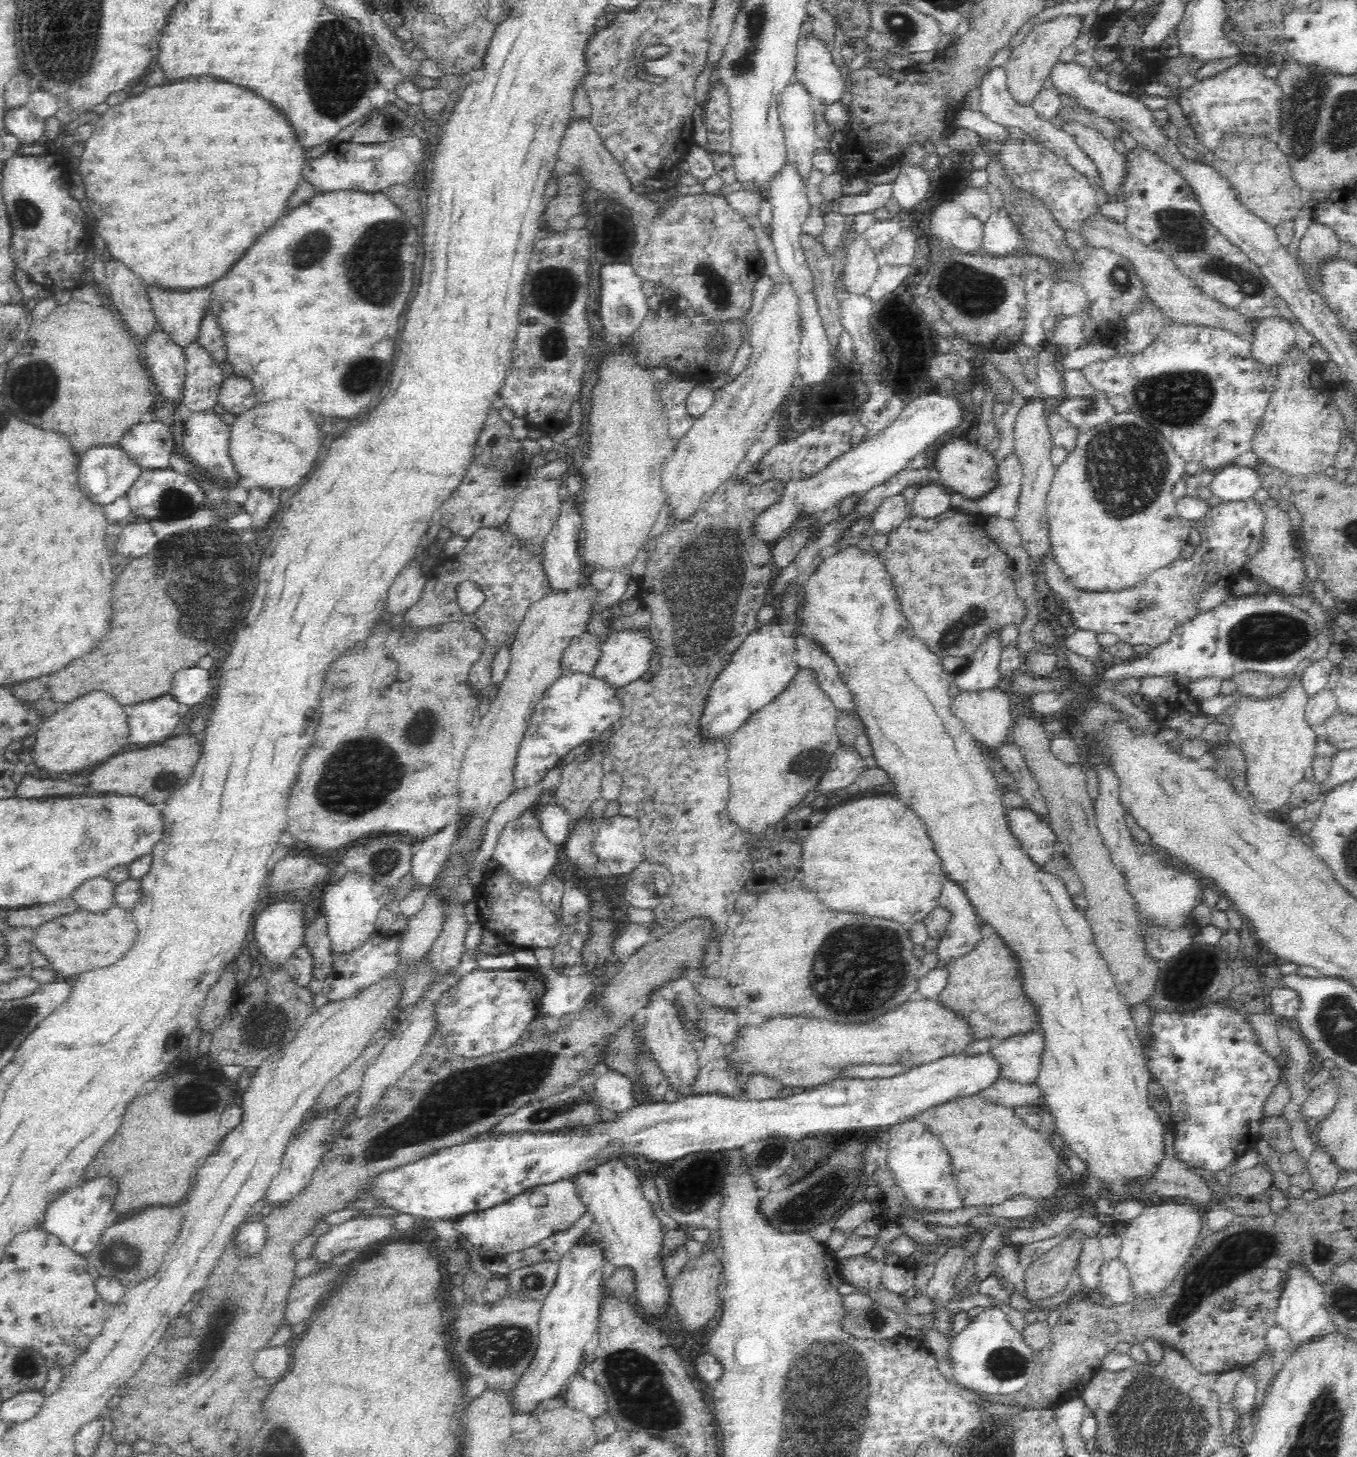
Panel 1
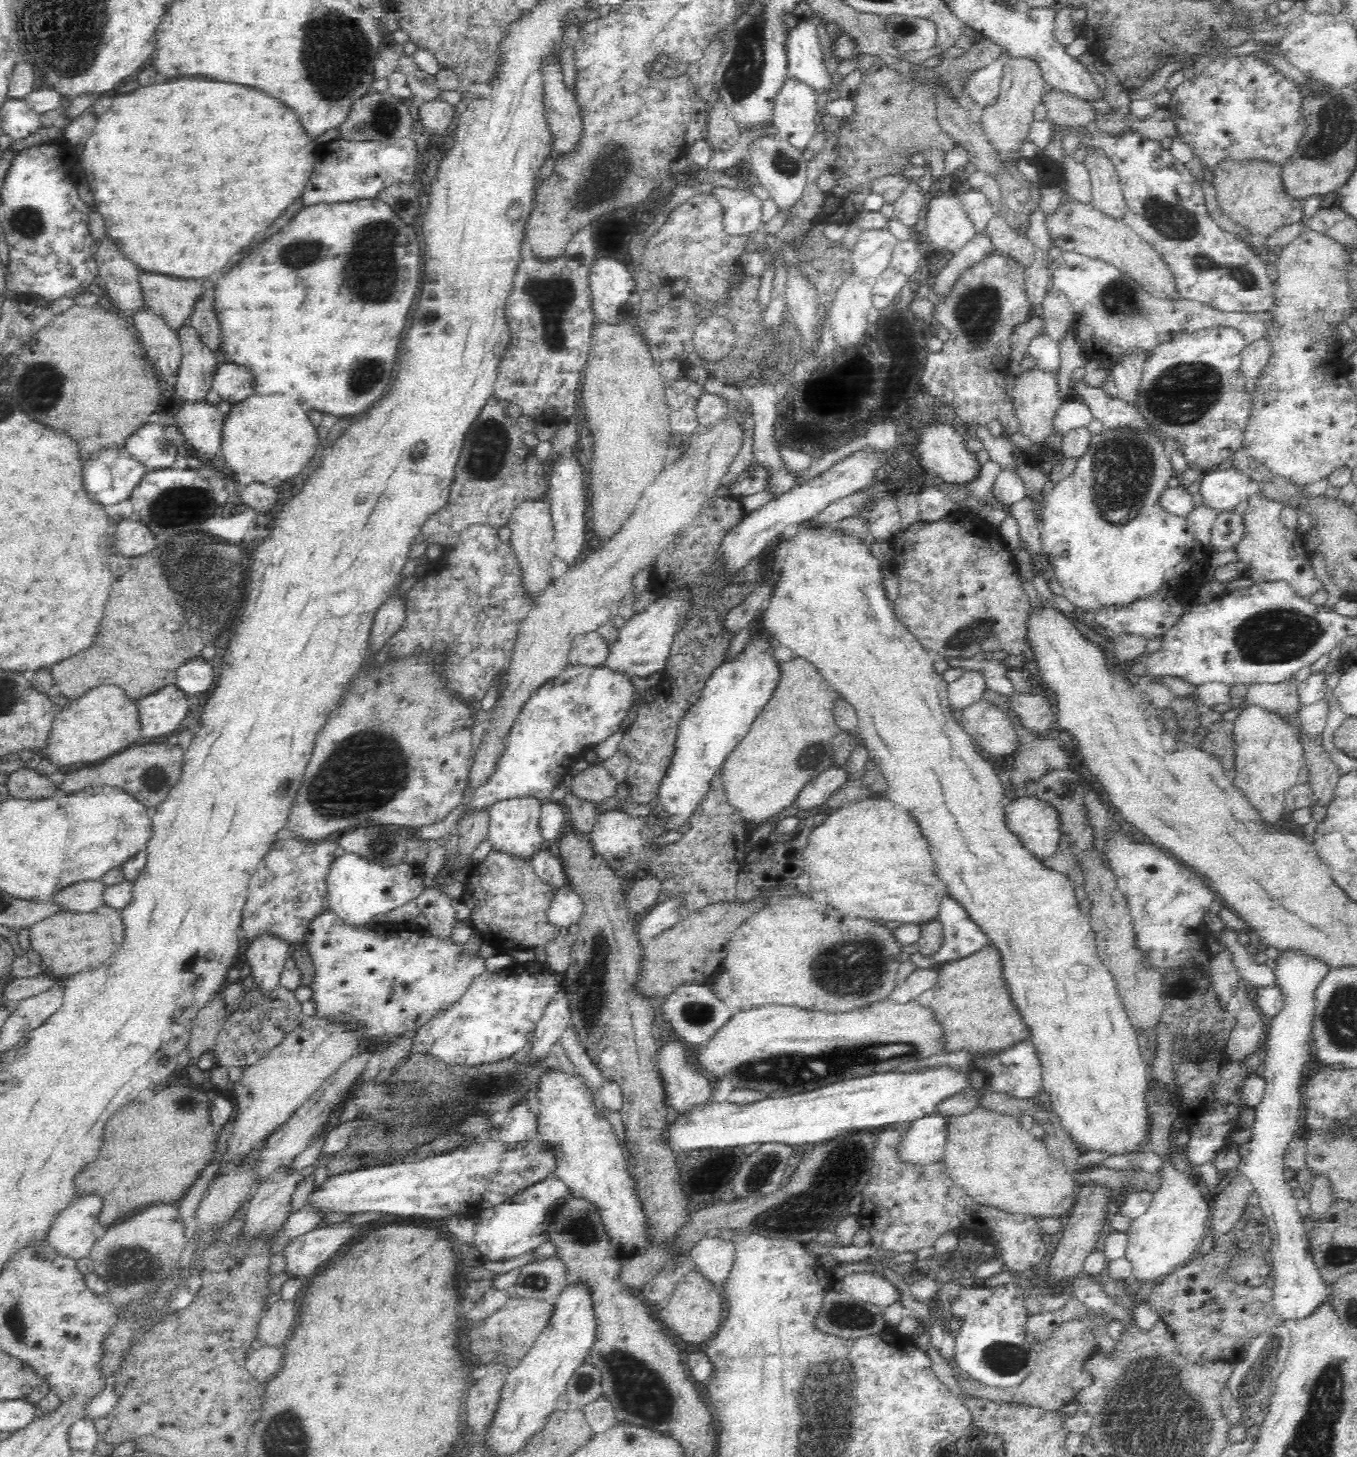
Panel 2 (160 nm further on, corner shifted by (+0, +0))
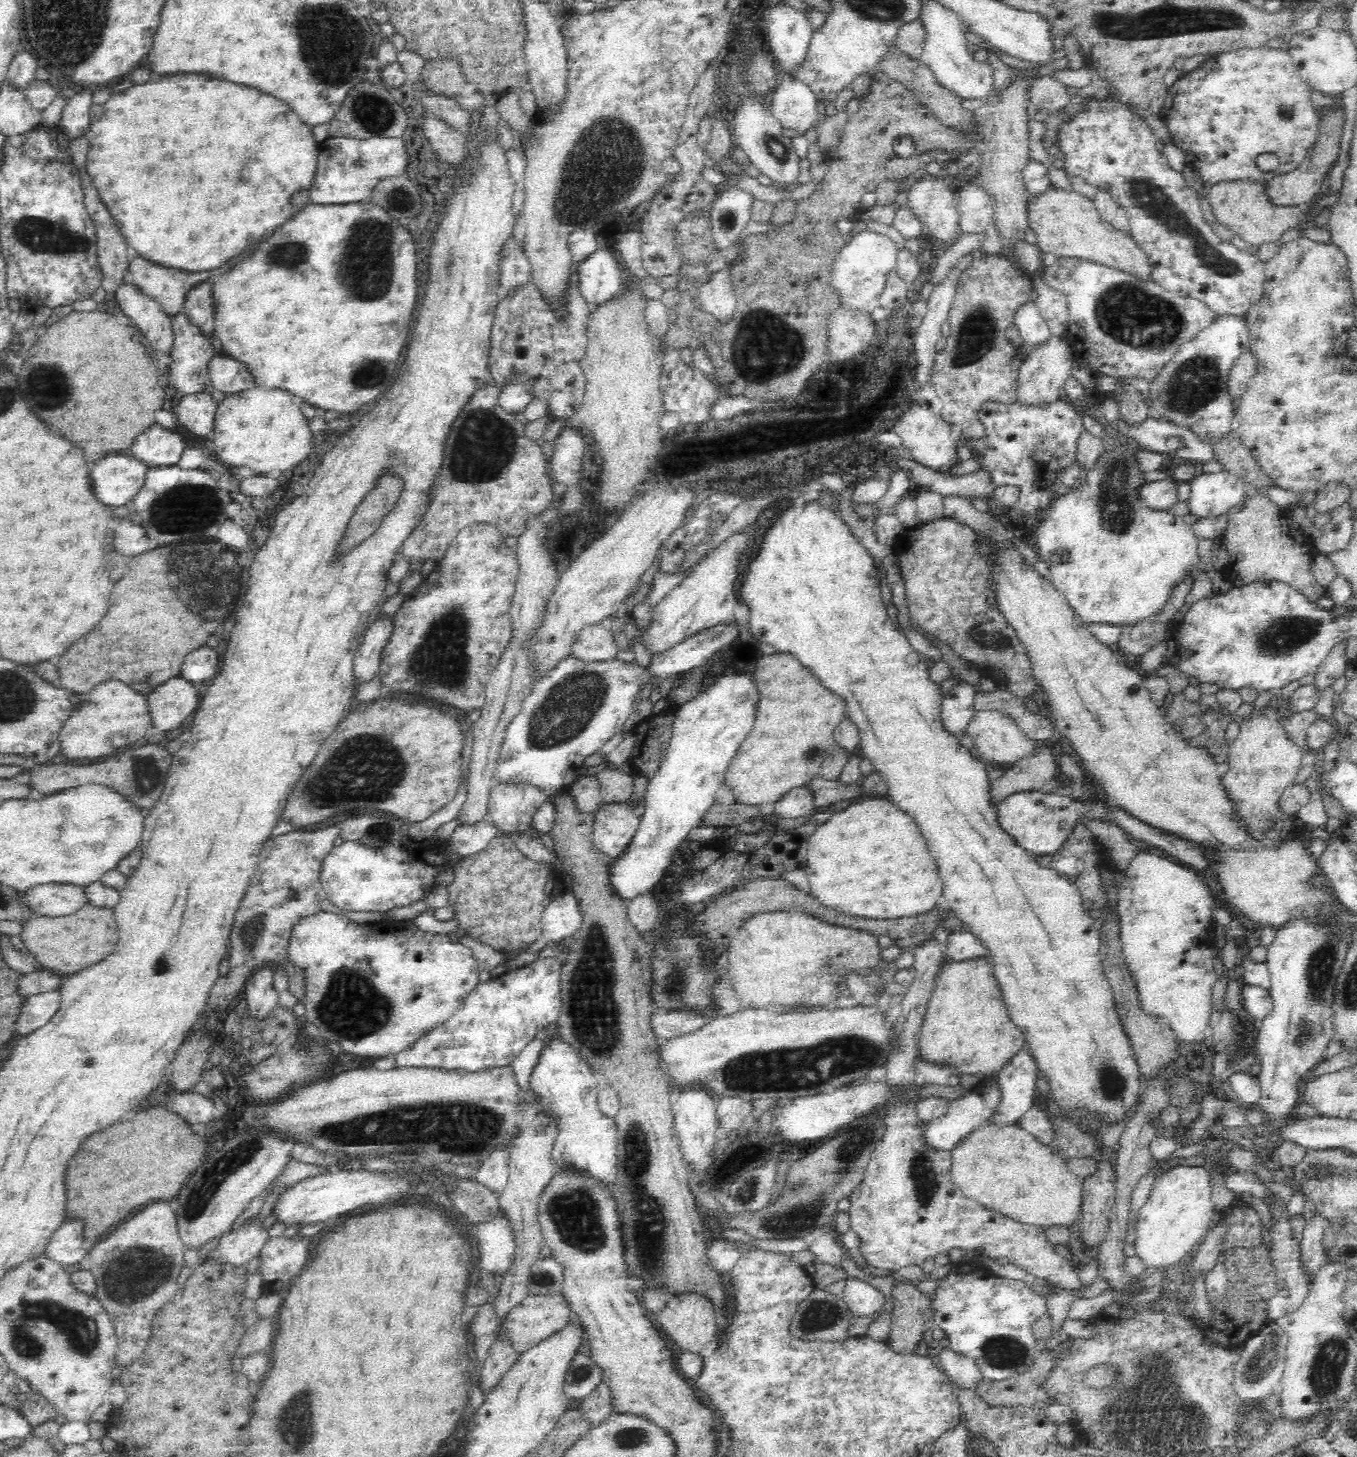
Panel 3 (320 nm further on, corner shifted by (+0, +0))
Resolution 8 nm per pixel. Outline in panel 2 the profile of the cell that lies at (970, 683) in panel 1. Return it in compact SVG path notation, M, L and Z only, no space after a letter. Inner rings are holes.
M964 671L962 676L949 684L950 708L964 710L969 704L983 698L987 689L984 674L979 671Z

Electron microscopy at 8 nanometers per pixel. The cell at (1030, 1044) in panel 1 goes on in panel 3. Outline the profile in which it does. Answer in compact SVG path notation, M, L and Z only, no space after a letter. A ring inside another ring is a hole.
M1022 1048L999 1070L996 1078L1002 1098L994 1121L1000 1125L1018 1124L1019 1118L1034 1105L1038 1065Z

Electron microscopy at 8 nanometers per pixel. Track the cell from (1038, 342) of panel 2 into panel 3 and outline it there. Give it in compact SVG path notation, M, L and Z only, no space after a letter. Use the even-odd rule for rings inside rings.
M1034 302L1024 304L1024 308L1017 313L1014 324L1023 342L1028 346L1033 346L1034 349L1044 346L1051 336L1049 327L1040 317Z

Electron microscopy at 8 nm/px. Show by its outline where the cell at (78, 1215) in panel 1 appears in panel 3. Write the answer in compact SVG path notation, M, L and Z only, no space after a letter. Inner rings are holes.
M84 1219L66 1220L54 1231L45 1252L48 1257L66 1267L77 1266L88 1254L84 1246Z

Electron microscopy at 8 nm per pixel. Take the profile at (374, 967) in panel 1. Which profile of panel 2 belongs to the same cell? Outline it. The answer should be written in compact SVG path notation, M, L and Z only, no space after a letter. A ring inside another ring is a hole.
M331 912L314 918L303 941L310 946L314 957L314 980L312 1000L316 1014L330 1015L342 1021L360 1021L364 1025L362 1036L370 1040L391 1042L401 1034L424 1026L434 1015L459 999L465 988L481 972L486 971L485 959L477 953L464 949L453 941L438 941L418 928L418 921L391 921L391 930L378 932L372 928L352 928L342 923Z

